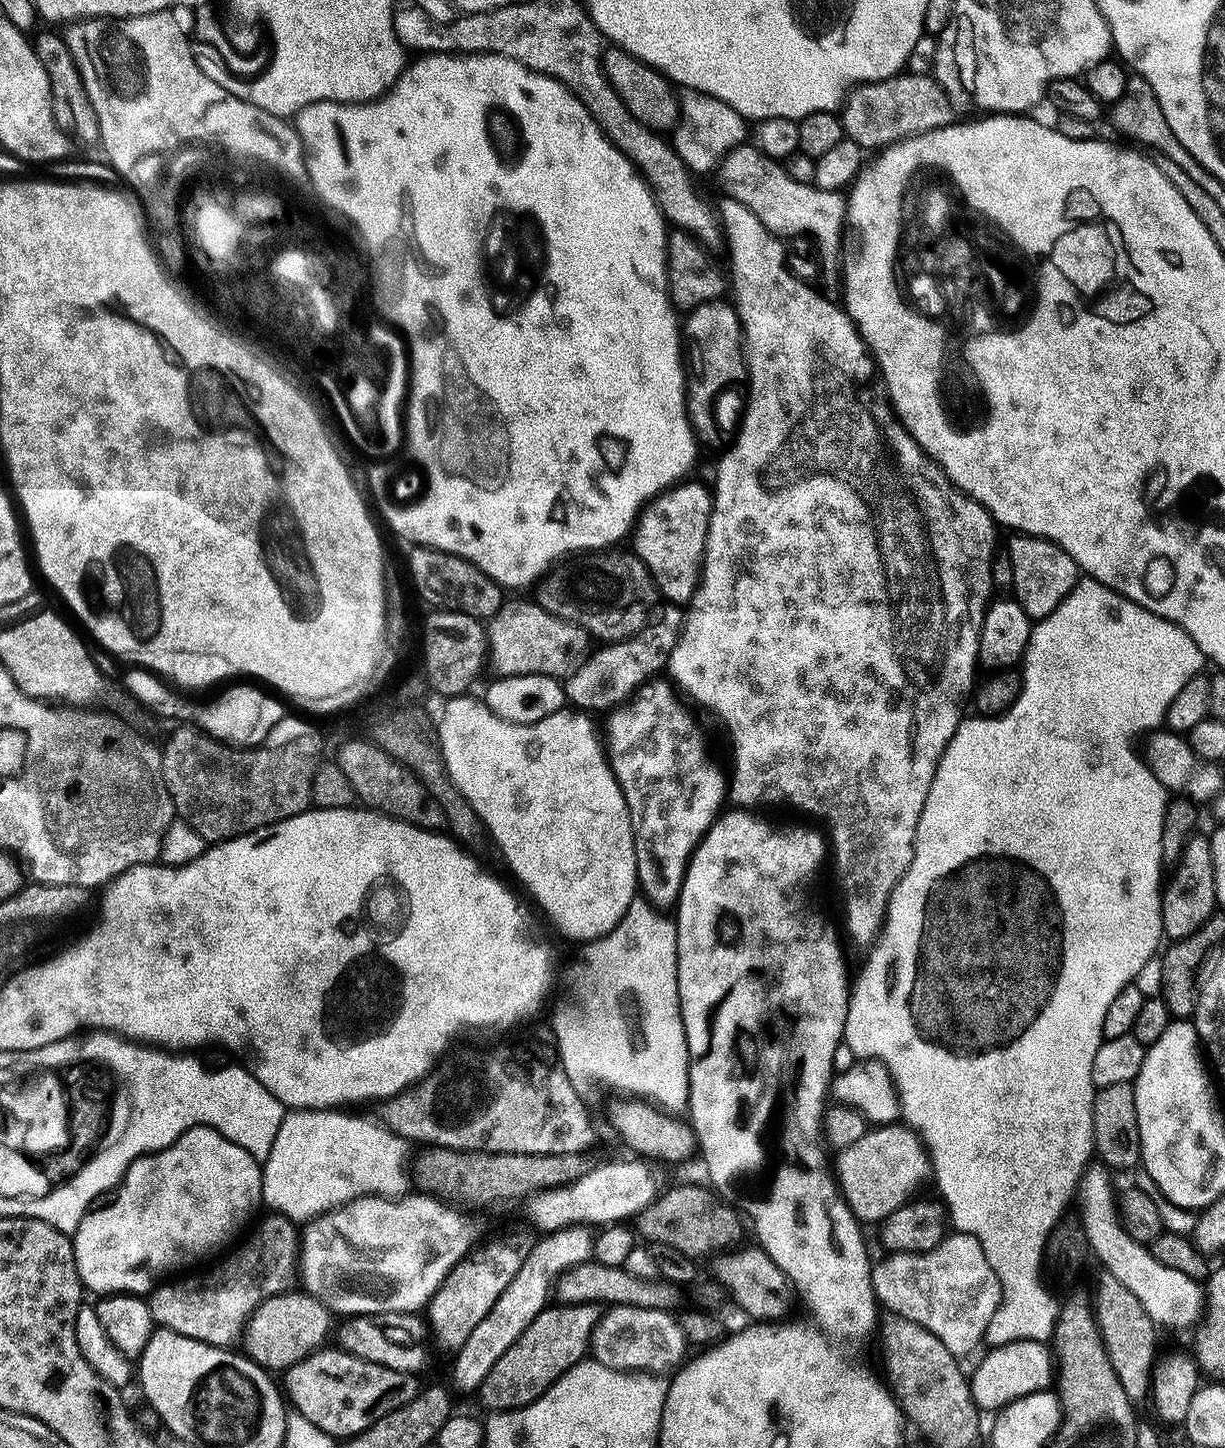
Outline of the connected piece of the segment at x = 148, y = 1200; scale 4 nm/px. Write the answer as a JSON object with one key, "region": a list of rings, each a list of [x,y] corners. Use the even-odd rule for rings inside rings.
{"region":[[[195,1128],[190,1130],[171,1148],[161,1152],[153,1152],[151,1156],[144,1156],[140,1160],[135,1160],[128,1168],[128,1173],[120,1181],[120,1187],[115,1189],[111,1193],[110,1199],[104,1203],[93,1207],[91,1212],[86,1213],[74,1234],[76,1265],[78,1266],[80,1280],[89,1293],[97,1292],[97,1297],[100,1298],[106,1296],[138,1296],[144,1298],[165,1279],[163,1276],[167,1272],[176,1272],[179,1268],[194,1263],[195,1260],[204,1260],[207,1256],[214,1255],[219,1248],[226,1247],[247,1226],[248,1219],[252,1216],[252,1208],[261,1207],[264,1204],[264,1169],[261,1161],[255,1160],[242,1146],[228,1141],[226,1137],[218,1134],[214,1129]]]}

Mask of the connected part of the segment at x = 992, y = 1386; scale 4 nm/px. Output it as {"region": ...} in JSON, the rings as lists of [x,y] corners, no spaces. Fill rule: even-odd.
{"region":[[[1016,1342],[991,1349],[988,1356],[971,1373],[969,1384],[976,1407],[981,1413],[999,1413],[1022,1397],[1049,1391],[1056,1378],[1056,1360],[1053,1349],[1046,1343]]]}

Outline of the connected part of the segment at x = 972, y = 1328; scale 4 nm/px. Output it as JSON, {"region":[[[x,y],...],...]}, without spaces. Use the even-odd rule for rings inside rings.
{"region":[[[963,1234],[949,1235],[948,1239],[938,1246],[938,1250],[930,1250],[922,1254],[892,1254],[881,1264],[877,1263],[872,1269],[872,1285],[876,1291],[877,1301],[888,1307],[887,1311],[893,1316],[900,1316],[912,1324],[922,1326],[946,1346],[957,1358],[965,1358],[979,1344],[985,1343],[984,1335],[994,1322],[994,1314],[998,1314],[1000,1305],[1004,1303],[1002,1282],[998,1282],[998,1274],[986,1262],[986,1250],[973,1238]]]}

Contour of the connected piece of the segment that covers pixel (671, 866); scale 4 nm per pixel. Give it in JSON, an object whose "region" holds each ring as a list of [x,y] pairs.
{"region":[[[657,678],[642,685],[635,698],[612,709],[606,716],[606,755],[630,810],[636,839],[639,891],[661,910],[672,910],[679,905],[688,862],[695,854],[696,847],[704,841],[705,834],[720,819],[726,808],[724,800],[726,804],[730,796],[730,780],[725,769],[723,772],[718,765],[708,761],[708,748],[700,737],[700,728],[680,705],[679,699],[677,689],[667,679]]]}

